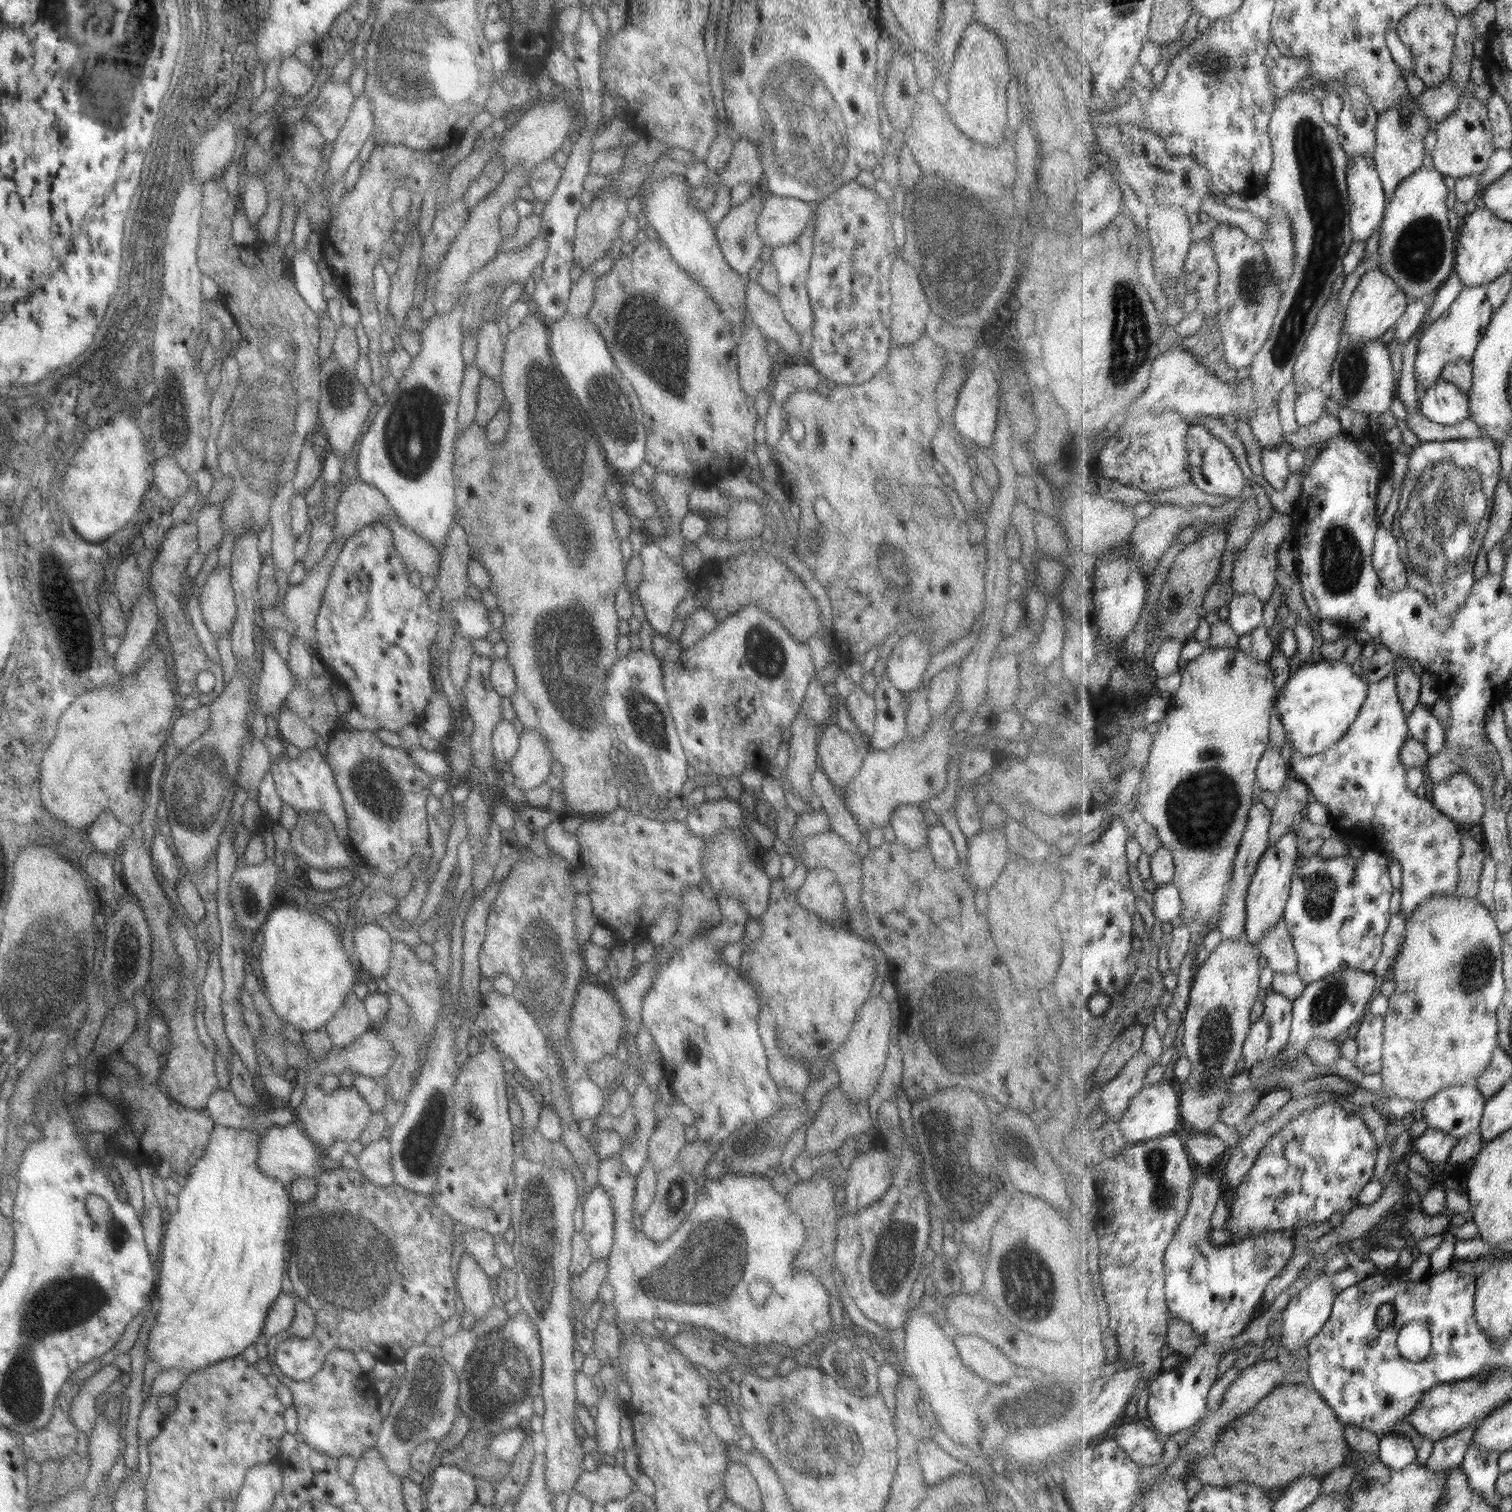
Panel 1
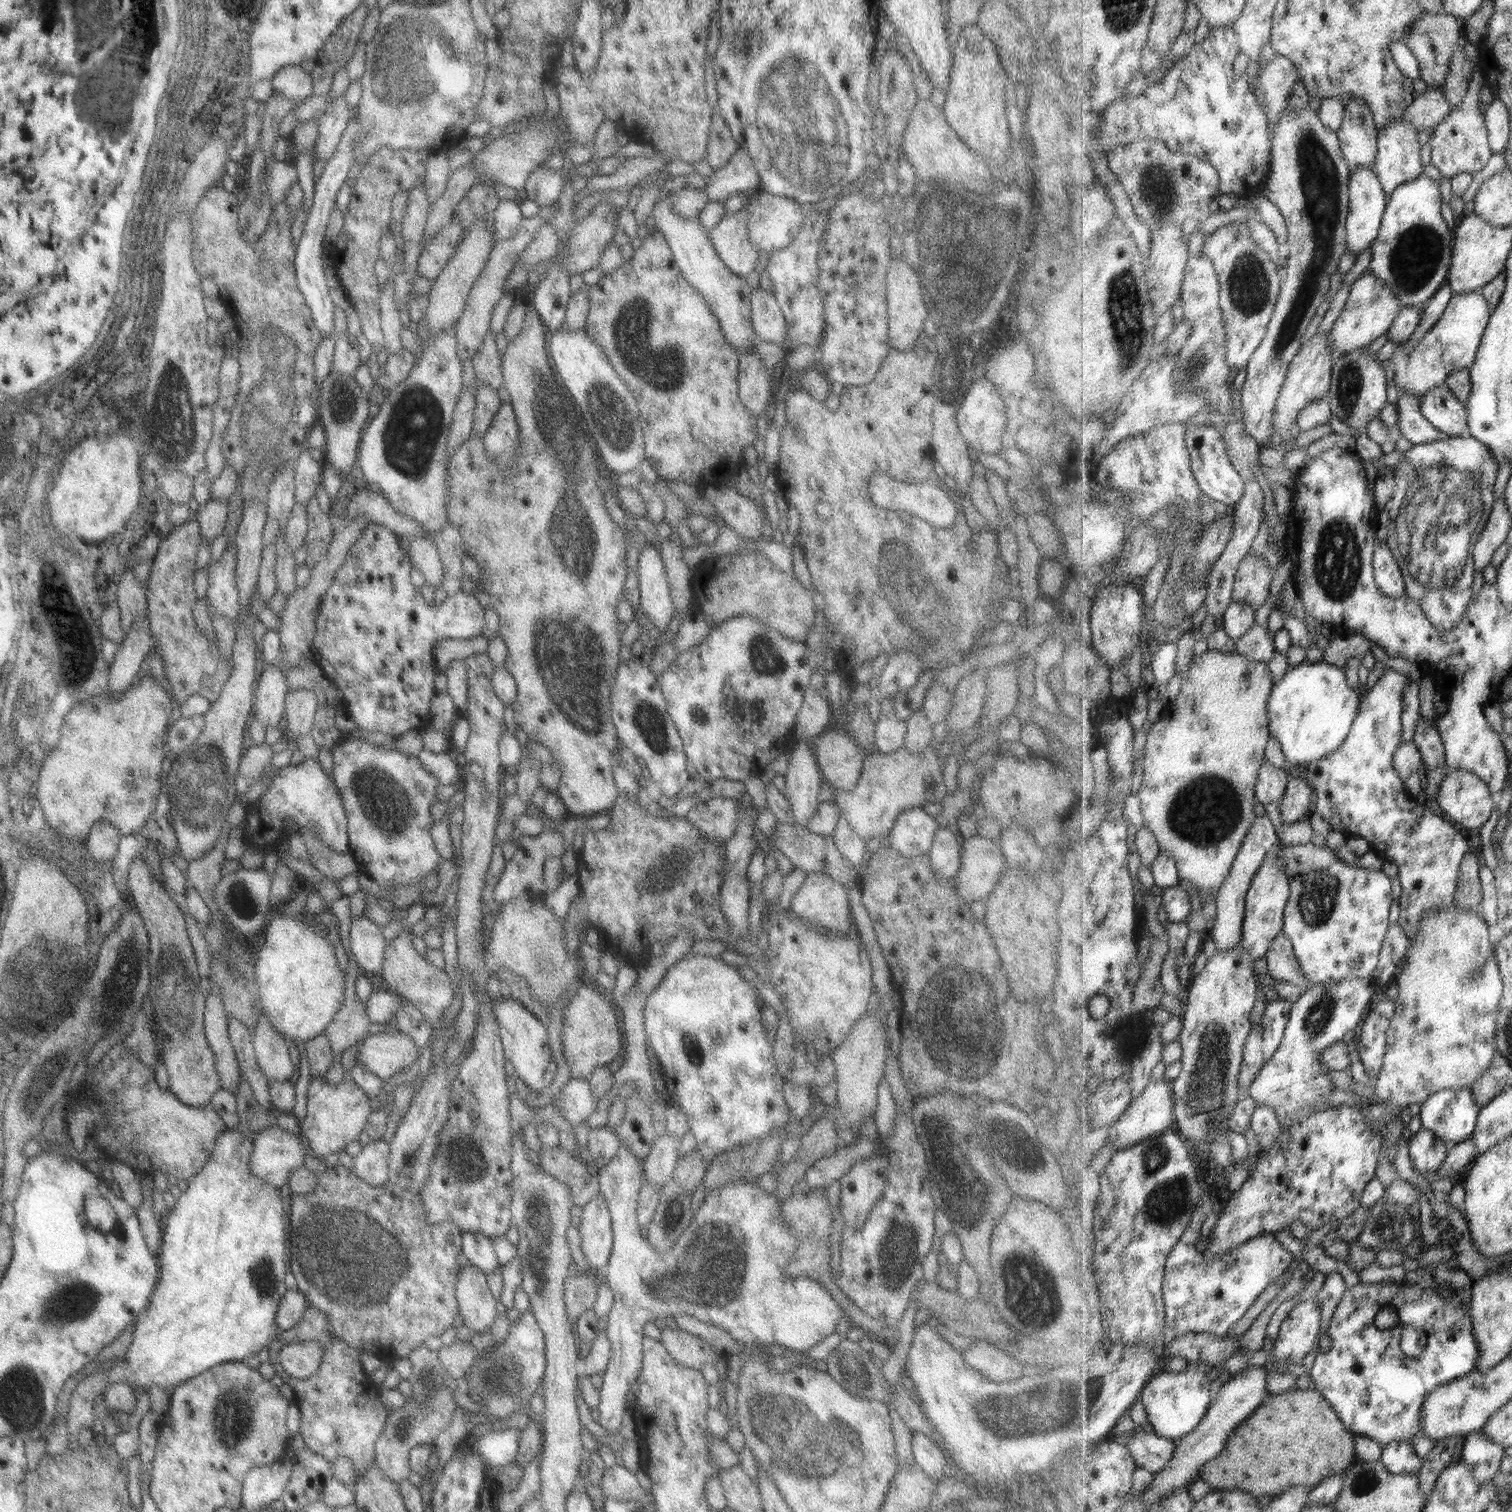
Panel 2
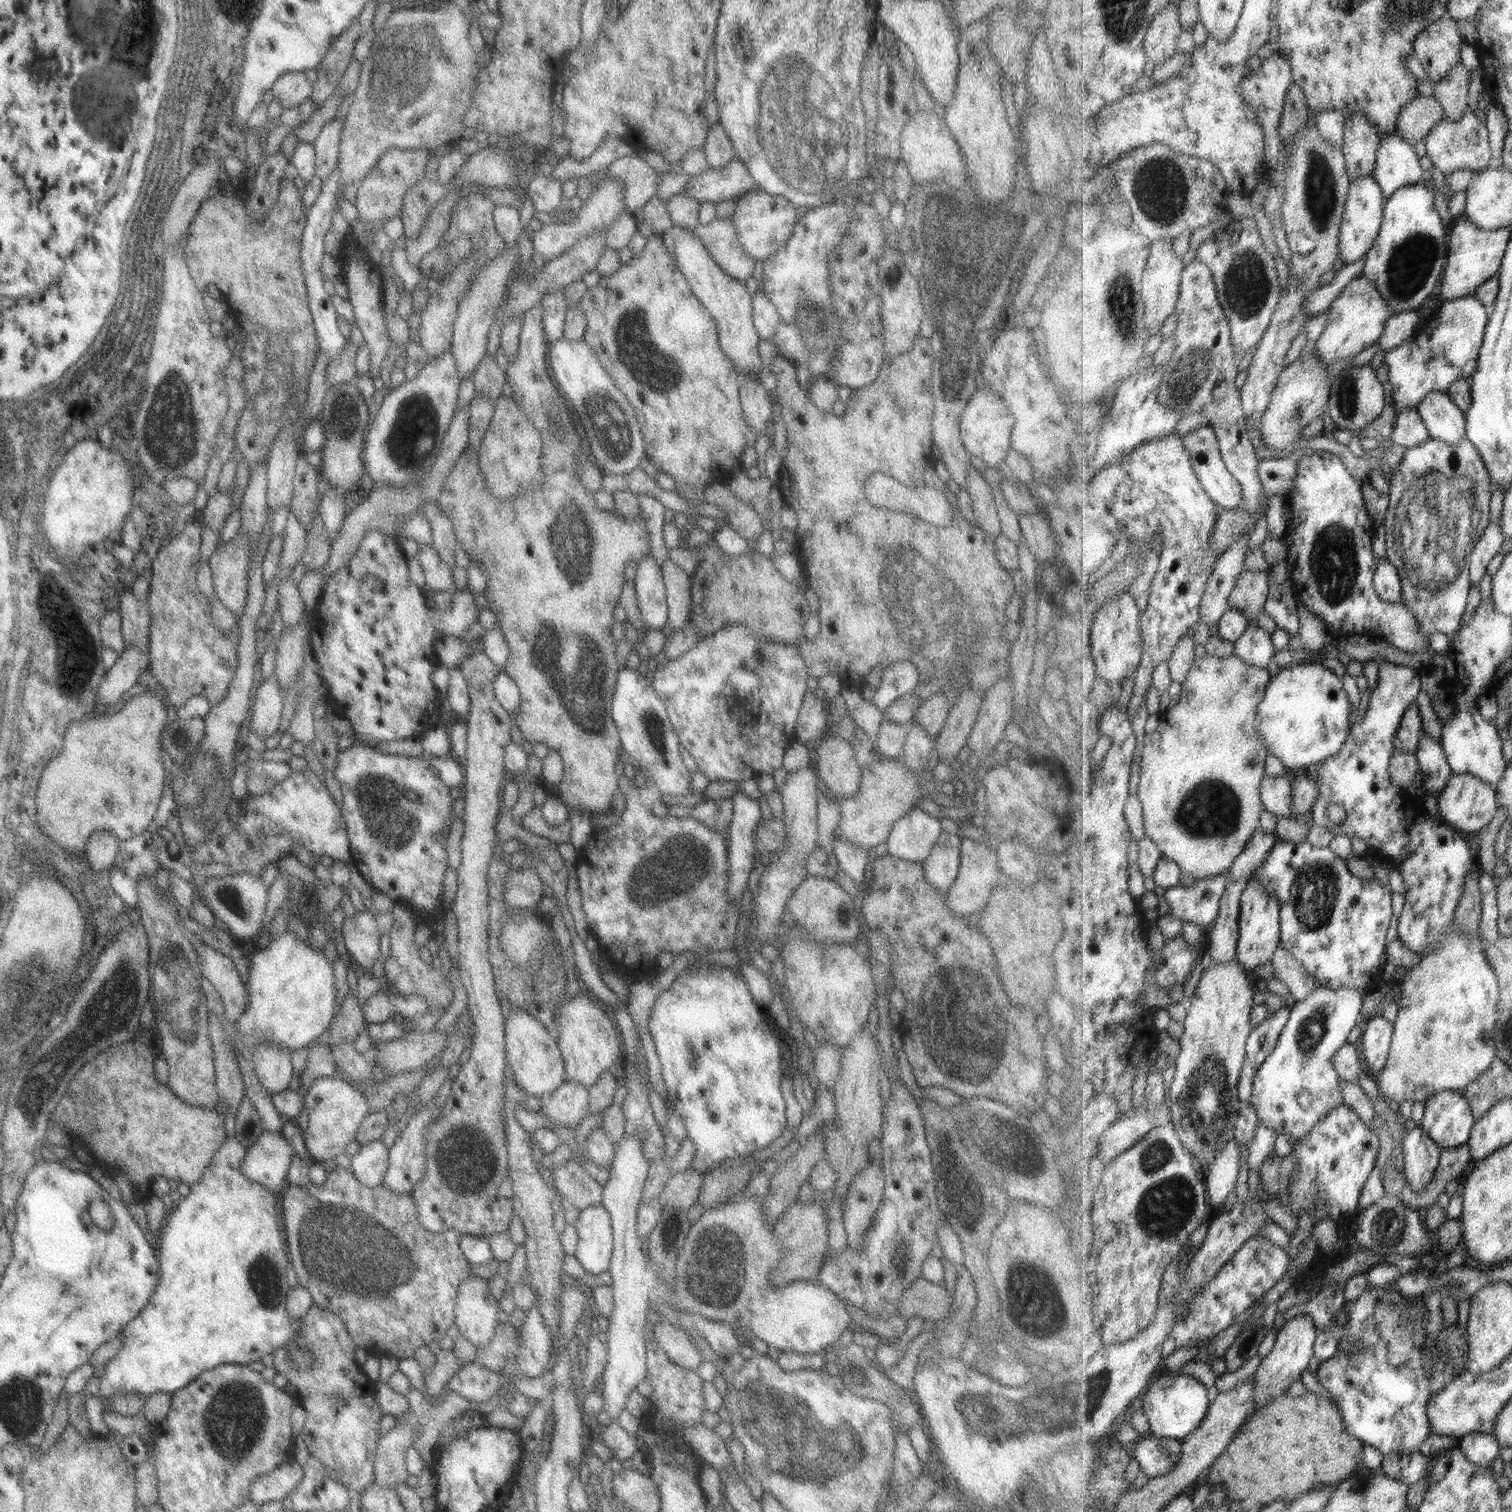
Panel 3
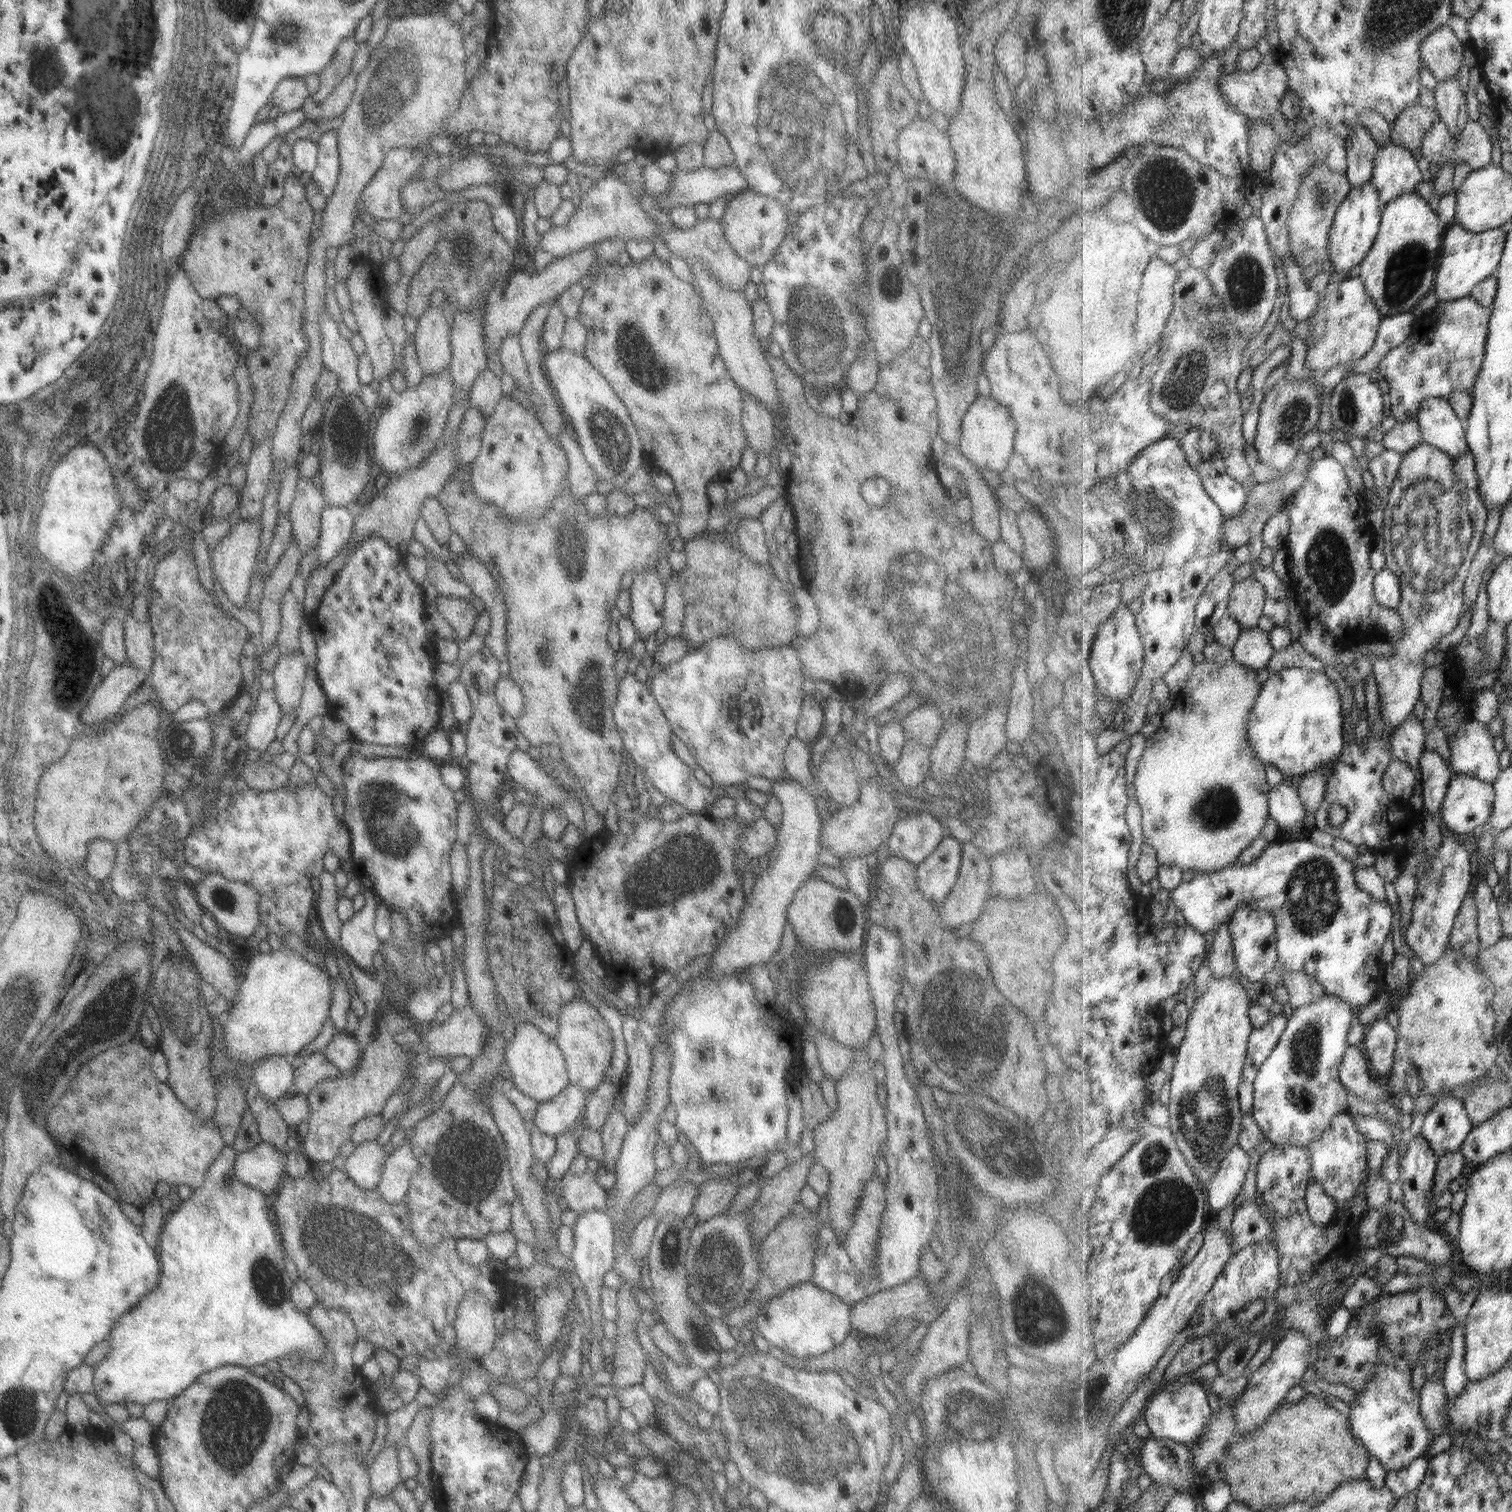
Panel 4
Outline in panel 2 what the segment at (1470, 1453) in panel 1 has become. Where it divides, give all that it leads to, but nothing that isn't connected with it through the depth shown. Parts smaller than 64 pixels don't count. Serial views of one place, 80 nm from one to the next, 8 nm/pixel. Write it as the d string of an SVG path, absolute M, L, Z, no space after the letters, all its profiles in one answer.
M1482 1431L1472 1432L1465 1439L1461 1456L1473 1467L1475 1478L1479 1482L1488 1483L1499 1472L1501 1460L1505 1458L1505 1448Z

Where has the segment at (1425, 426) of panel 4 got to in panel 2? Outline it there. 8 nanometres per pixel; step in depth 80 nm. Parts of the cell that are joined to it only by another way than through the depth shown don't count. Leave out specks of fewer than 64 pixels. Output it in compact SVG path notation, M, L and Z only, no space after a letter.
M1446 384L1437 386L1421 396L1420 407L1425 418L1437 430L1449 437L1468 434L1468 410Z

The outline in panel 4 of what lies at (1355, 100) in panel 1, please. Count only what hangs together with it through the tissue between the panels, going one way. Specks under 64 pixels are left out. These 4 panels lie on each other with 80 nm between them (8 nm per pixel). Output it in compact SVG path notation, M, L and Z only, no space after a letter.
M1359 126L1355 130L1351 129L1349 137L1346 138L1348 156L1347 166L1344 168L1352 187L1371 182L1375 171L1375 158L1380 148L1367 128Z

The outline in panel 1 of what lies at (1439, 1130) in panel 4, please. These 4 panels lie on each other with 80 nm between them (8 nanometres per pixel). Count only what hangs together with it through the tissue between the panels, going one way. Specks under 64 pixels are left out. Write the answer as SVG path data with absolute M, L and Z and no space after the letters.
M1476 1082L1450 1087L1422 1103L1423 1118L1428 1127L1460 1140L1481 1125L1486 1100Z

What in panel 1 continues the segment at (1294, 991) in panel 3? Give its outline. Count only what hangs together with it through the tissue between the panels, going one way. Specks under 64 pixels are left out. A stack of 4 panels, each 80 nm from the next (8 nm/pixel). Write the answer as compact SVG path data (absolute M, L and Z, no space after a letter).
M1284 918L1273 929L1268 930L1267 934L1264 934L1257 948L1259 948L1260 954L1267 959L1267 965L1275 972L1298 973L1298 954Z

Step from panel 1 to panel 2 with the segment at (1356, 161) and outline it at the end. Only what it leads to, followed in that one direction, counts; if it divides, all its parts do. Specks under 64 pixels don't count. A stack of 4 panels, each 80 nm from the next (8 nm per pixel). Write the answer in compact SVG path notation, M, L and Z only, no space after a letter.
M1363 167L1352 172L1350 176L1350 213L1347 220L1348 252L1354 252L1357 256L1374 244L1382 230L1382 221L1388 202L1389 195L1374 168Z

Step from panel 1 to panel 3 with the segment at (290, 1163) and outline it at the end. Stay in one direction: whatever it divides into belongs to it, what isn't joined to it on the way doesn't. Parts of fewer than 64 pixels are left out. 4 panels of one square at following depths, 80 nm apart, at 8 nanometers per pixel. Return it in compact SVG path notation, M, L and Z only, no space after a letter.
M263 1131L257 1140L245 1149L240 1171L245 1178L263 1186L271 1195L279 1196L293 1156L296 1155L291 1145L281 1134Z

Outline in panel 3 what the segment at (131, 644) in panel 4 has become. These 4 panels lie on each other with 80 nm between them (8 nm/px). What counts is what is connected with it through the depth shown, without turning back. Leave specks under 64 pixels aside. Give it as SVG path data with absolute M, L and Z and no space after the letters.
M127 587L119 597L120 605L118 615L120 616L120 631L122 640L126 646L134 646L142 654L148 650L147 636L149 634L150 618L145 601L137 601Z

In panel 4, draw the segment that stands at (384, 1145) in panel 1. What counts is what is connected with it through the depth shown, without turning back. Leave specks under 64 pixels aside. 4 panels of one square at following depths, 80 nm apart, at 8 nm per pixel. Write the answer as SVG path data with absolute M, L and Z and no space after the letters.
M375 1140L355 1145L354 1151L344 1158L342 1170L353 1185L362 1190L374 1190L380 1181L385 1152Z

